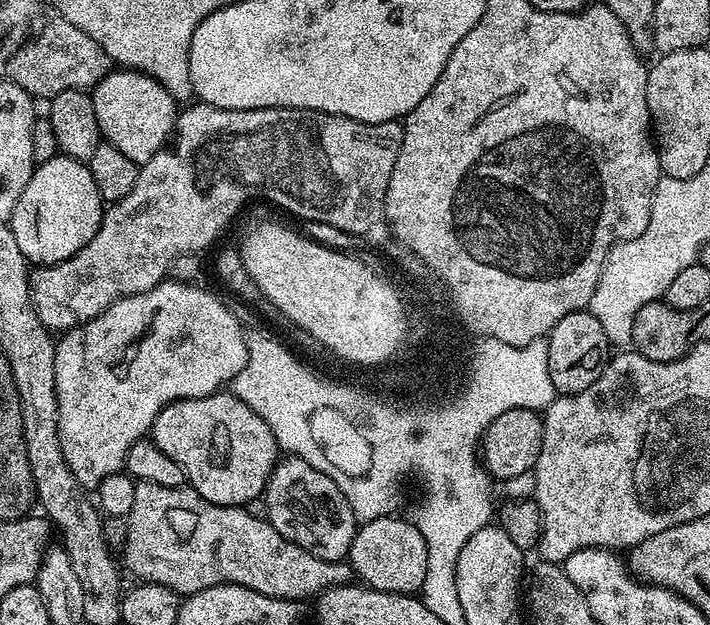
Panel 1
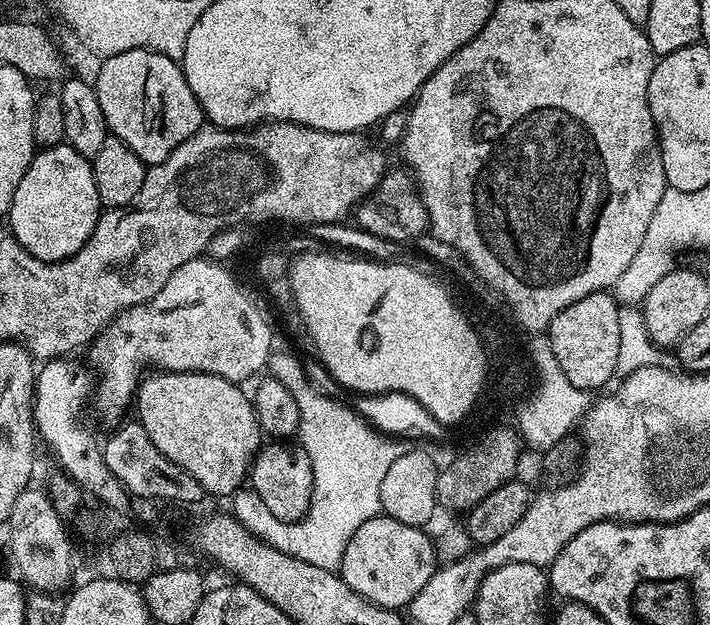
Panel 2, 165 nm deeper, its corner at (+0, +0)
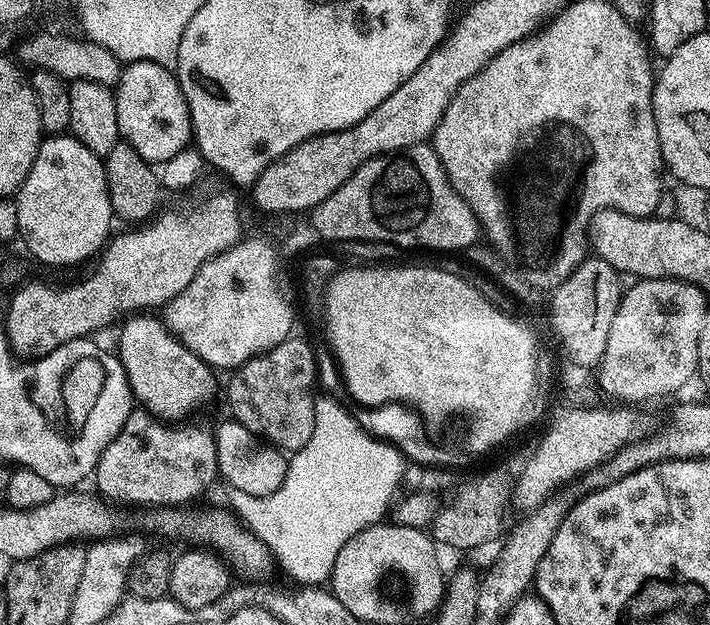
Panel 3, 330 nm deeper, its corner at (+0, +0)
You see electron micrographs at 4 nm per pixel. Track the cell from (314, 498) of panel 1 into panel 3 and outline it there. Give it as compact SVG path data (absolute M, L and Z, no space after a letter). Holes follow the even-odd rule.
M231 418L225 420L225 424L214 428L216 457L222 480L230 487L237 488L240 491L237 493L248 498L263 498L277 492L288 473L289 457L267 440L261 440L259 436L246 430L246 426L242 426L236 420Z

